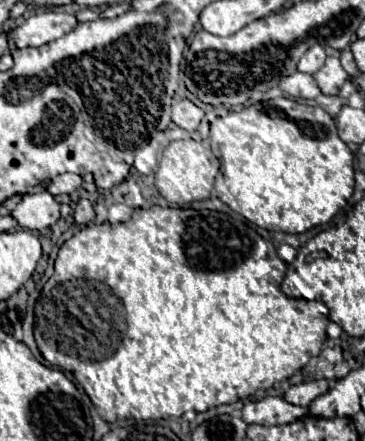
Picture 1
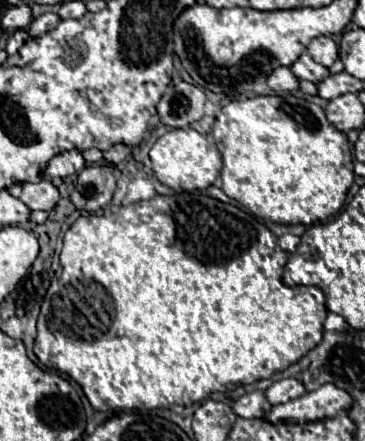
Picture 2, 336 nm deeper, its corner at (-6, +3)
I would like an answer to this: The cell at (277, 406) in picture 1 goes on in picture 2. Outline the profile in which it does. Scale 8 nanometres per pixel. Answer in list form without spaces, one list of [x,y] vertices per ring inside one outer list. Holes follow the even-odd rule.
[[[252,391],[252,393],[246,393],[242,395],[236,403],[234,403],[234,413],[238,417],[244,417],[244,419],[256,419],[256,417],[266,417],[272,409],[270,401],[266,399],[264,391]]]

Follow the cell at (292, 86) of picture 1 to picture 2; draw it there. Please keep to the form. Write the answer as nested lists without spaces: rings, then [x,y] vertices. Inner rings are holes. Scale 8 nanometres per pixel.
[[[278,67],[278,71],[272,71],[272,73],[270,73],[270,79],[268,79],[268,85],[270,85],[270,89],[274,89],[276,93],[300,89],[298,77],[296,77],[288,67]]]

